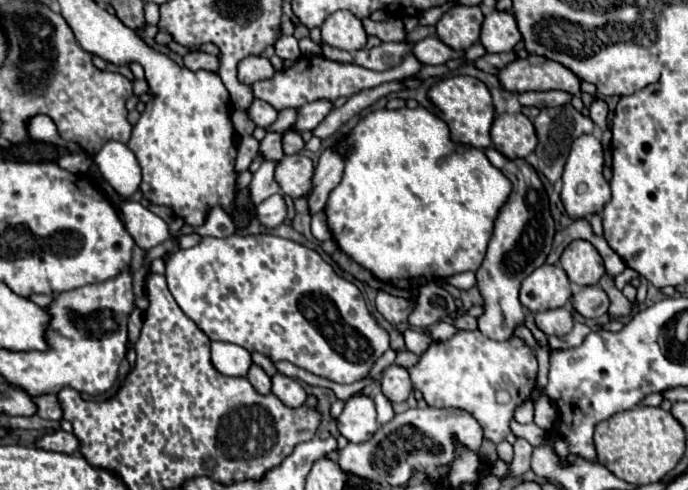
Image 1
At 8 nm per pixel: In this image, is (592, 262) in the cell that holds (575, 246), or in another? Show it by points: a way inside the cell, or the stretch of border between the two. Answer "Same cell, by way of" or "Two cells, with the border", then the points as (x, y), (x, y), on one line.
Same cell, by way of (582, 257)

